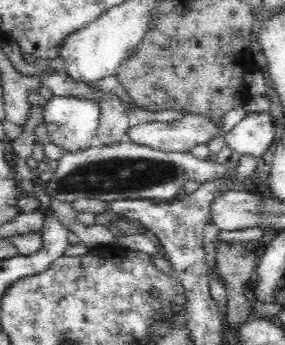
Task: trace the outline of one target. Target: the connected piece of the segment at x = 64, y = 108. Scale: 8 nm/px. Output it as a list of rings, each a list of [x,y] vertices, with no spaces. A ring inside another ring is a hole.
[[[55,96],[45,104],[44,121],[49,142],[67,151],[93,146],[100,118],[97,99]]]

